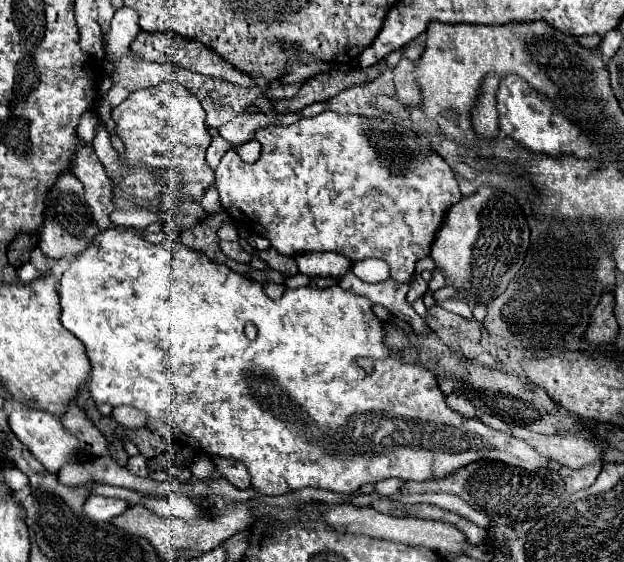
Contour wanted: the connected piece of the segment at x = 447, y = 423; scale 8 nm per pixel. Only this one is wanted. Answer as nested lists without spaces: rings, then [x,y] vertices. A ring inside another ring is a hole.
[[[106,229],[96,235],[96,241],[92,243],[92,247],[84,251],[84,255],[78,255],[76,259],[70,261],[70,267],[60,277],[60,305],[62,305],[62,315],[60,315],[62,325],[74,337],[78,337],[86,347],[86,355],[92,365],[88,375],[88,387],[96,403],[110,403],[112,407],[118,405],[136,407],[146,413],[147,426],[150,429],[157,430],[159,425],[166,425],[178,439],[184,435],[186,443],[208,455],[232,457],[242,461],[252,475],[252,487],[264,495],[282,495],[304,487],[350,493],[358,491],[366,483],[378,483],[390,477],[402,481],[426,481],[432,477],[450,475],[452,471],[480,459],[502,461],[526,471],[552,469],[552,461],[540,455],[528,443],[516,439],[510,433],[496,431],[484,425],[476,417],[470,419],[452,411],[446,405],[442,391],[438,389],[434,373],[428,367],[404,363],[394,349],[388,351],[388,345],[384,343],[384,325],[374,315],[372,301],[352,291],[344,291],[338,285],[332,285],[328,289],[316,289],[310,285],[300,289],[286,289],[278,301],[272,301],[270,297],[266,297],[264,287],[258,281],[232,271],[224,263],[210,261],[204,253],[188,249],[180,241],[152,245],[140,239],[140,235],[136,235],[132,229],[122,229],[122,231]],[[248,323],[256,325],[258,329],[258,337],[254,341],[250,341],[244,335],[244,327]]]

